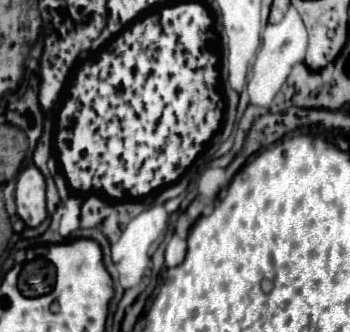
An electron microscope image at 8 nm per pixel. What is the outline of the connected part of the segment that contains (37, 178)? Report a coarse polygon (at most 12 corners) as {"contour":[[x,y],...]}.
{"contour":[[35,168],[17,178],[17,214],[27,228],[45,218],[45,178]]}

